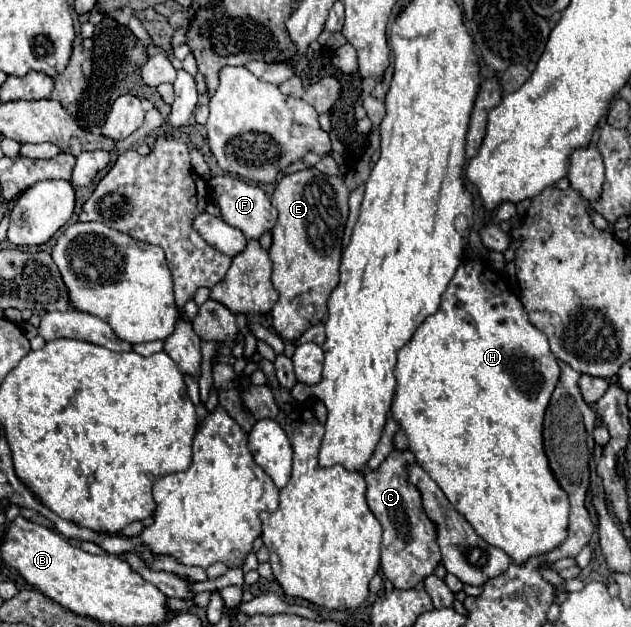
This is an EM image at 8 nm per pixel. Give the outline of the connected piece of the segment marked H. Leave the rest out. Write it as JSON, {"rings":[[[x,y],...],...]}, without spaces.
{"rings":[[[472,257],[464,259],[462,265],[456,269],[456,275],[450,281],[446,293],[442,295],[440,309],[434,315],[426,317],[426,321],[416,329],[412,339],[398,351],[398,363],[394,375],[396,375],[396,393],[390,411],[392,417],[400,423],[400,429],[408,437],[408,449],[414,453],[416,463],[420,463],[420,467],[424,467],[424,471],[438,483],[438,487],[444,491],[444,495],[456,507],[456,511],[460,511],[468,519],[474,531],[486,543],[506,551],[514,563],[524,563],[530,557],[542,555],[544,551],[552,551],[554,547],[558,547],[568,535],[568,495],[564,495],[562,487],[556,487],[556,479],[552,479],[552,471],[548,471],[548,459],[542,447],[542,419],[550,395],[558,383],[560,367],[558,367],[558,359],[548,347],[546,335],[528,321],[528,315],[518,295],[508,287],[504,275],[494,273],[482,259],[472,259]]]}

